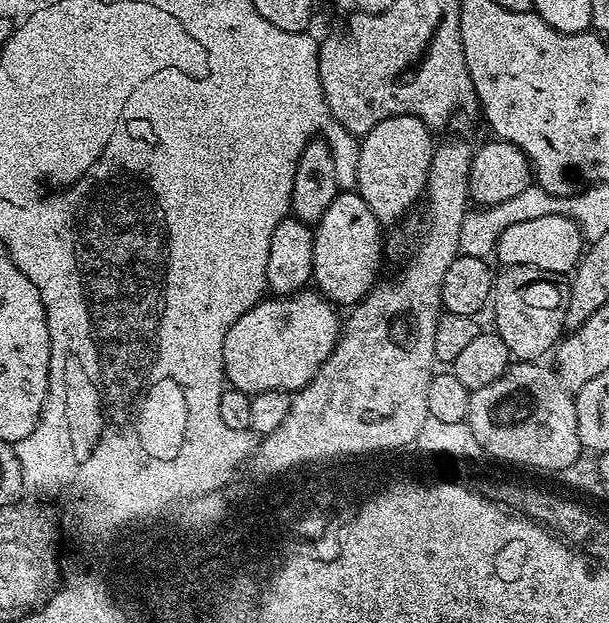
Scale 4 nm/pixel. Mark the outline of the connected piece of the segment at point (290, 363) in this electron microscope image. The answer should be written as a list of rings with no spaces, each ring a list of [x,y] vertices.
[[[304,289],[302,291],[296,291],[294,295],[290,297],[267,297],[262,301],[256,303],[253,309],[249,309],[242,317],[235,322],[229,329],[229,333],[225,333],[225,345],[223,346],[223,374],[226,382],[230,386],[235,387],[239,391],[243,391],[246,395],[256,395],[262,391],[286,391],[288,393],[294,393],[300,391],[317,373],[317,369],[321,369],[321,365],[329,357],[329,353],[333,353],[335,348],[335,342],[339,340],[339,333],[341,330],[341,315],[340,312],[333,306],[331,300],[324,299],[315,289]]]

